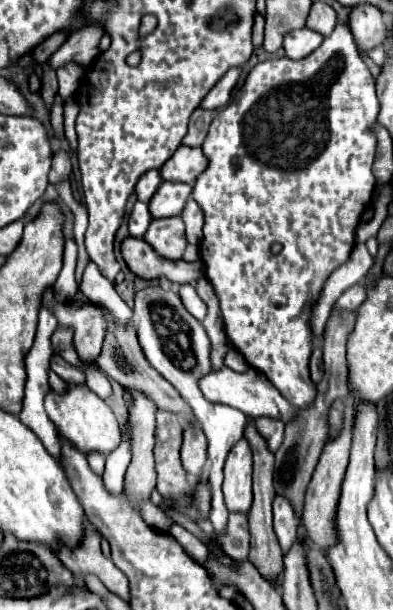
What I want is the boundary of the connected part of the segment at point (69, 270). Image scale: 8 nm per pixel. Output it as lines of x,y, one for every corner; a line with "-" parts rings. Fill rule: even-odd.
67,239
65,243
65,257
63,257
63,269
53,285
53,293
59,295
59,301
69,301
73,295
77,295
79,285
75,279
75,263
77,263
77,245
73,239

